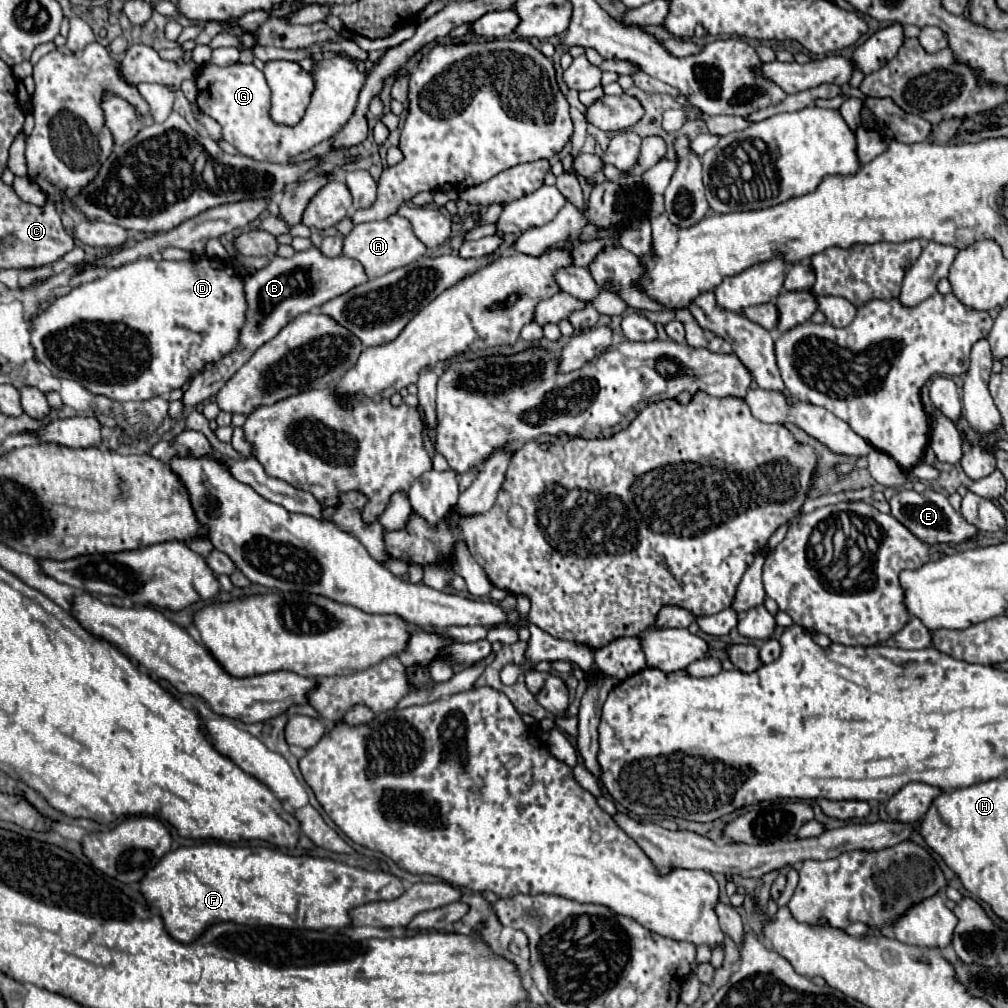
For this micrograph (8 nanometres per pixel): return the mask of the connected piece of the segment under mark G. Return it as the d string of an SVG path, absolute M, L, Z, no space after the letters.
M321 58L317 68L313 70L315 92L311 96L311 104L307 106L305 116L295 126L283 126L271 120L269 108L269 86L265 84L265 76L253 64L229 64L215 66L203 64L199 66L199 74L195 78L197 84L197 106L203 114L211 116L221 124L223 140L235 146L239 154L245 154L255 160L267 162L287 162L299 156L303 150L311 150L323 140L335 136L353 116L357 106L357 96L365 84L365 74L359 74L355 64L341 58Z

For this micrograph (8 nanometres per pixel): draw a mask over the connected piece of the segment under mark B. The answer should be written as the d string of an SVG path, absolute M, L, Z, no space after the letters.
M311 248L305 252L295 252L291 258L281 258L273 256L273 260L257 270L247 282L245 282L245 298L247 298L247 314L245 314L245 324L243 330L239 332L239 344L231 354L221 358L219 362L213 364L211 370L199 372L191 386L183 392L183 406L193 408L211 396L219 392L219 388L253 356L253 352L269 342L287 322L291 322L297 314L311 312L325 304L327 300L341 296L349 292L351 288L367 282L367 274L361 266L361 262L355 262L353 258L339 256L339 258L327 258L319 252L319 248Z

